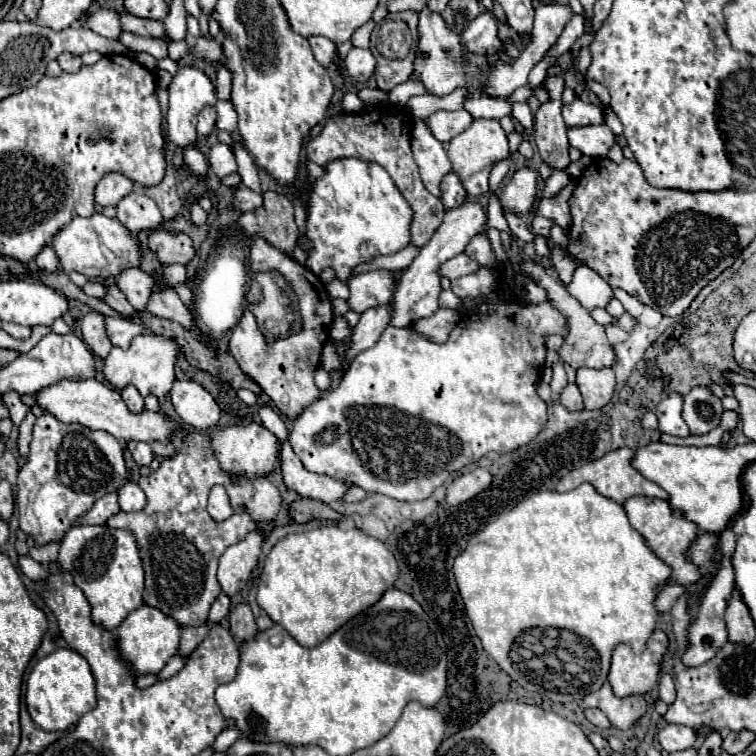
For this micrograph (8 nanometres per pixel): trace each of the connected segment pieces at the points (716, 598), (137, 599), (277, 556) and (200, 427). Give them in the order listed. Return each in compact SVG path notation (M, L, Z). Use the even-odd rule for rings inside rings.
M725 529L721 533L721 565L719 565L719 571L717 571L711 587L707 589L707 593L701 601L701 609L699 609L699 615L697 615L695 623L689 627L689 647L683 655L683 661L689 667L707 663L711 657L715 657L719 647L727 641L727 629L725 629L723 613L727 609L727 601L731 597L731 591L735 589L735 573L733 573L733 565L731 565L733 553L735 553L735 535L733 535L731 529Z
M107 525L73 527L61 541L57 561L63 565L63 569L71 569L75 583L83 589L91 603L91 617L95 623L101 623L107 629L117 629L133 609L143 605L145 571L135 535L131 531L113 529Z
M333 523L311 529L307 533L287 535L271 549L261 573L257 603L275 623L283 625L291 633L291 637L295 637L303 647L315 647L321 641L325 641L331 633L335 633L335 629L345 625L349 619L375 605L383 597L383 593L395 585L397 577L397 561L381 541L365 535L353 525Z
M175 381L171 389L171 401L177 415L195 431L209 431L219 421L219 405L199 383Z

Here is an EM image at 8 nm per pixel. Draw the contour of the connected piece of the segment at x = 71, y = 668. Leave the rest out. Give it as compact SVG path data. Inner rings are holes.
M65 647L37 661L27 679L25 703L31 719L45 731L63 731L77 725L77 721L97 705L95 677L87 659Z

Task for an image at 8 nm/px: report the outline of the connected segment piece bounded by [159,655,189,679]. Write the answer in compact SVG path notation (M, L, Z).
M175 655L175 657L163 667L163 671L159 673L159 679L169 679L169 677L173 677L175 673L179 673L179 671L185 667L187 661L189 661L189 655Z

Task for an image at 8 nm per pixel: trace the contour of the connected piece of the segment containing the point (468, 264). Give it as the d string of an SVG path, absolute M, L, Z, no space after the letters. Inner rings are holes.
M461 253L461 255L455 255L453 259L447 259L441 265L439 275L441 277L447 277L447 279L455 279L455 277L463 277L467 273L475 273L475 269L479 269L477 263L471 261L465 253Z

